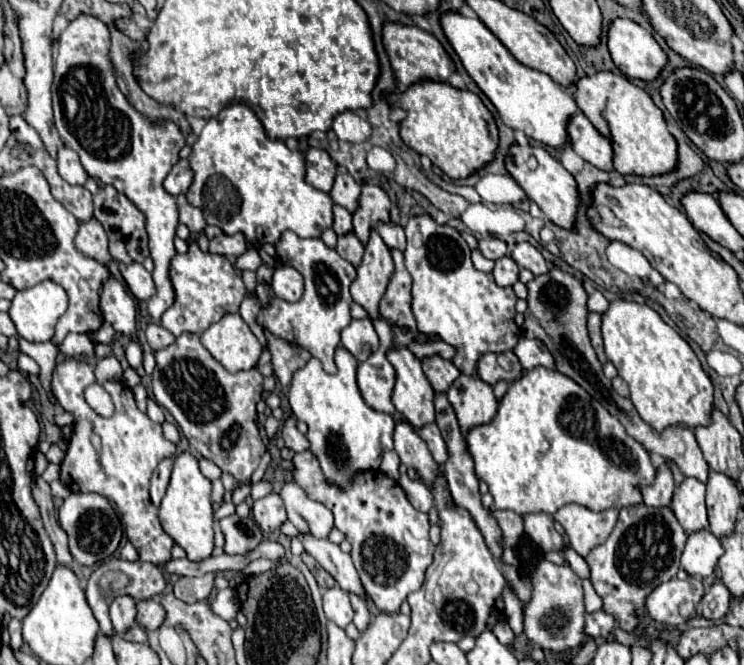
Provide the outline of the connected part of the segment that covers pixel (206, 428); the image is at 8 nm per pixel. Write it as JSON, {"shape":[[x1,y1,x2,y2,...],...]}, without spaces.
{"shape":[[183,333,167,349,155,353,151,389,155,401,173,415,193,453,213,461,221,471,231,473,237,481,253,475,261,455,265,453,255,411,263,393,263,375,255,367,229,373,201,345,199,335]]}

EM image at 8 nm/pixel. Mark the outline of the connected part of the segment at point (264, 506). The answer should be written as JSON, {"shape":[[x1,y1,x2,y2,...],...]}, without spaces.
{"shape":[[269,493,253,503,253,517,257,525,263,529,263,533,277,531,283,521,287,519,283,499,277,493]]}

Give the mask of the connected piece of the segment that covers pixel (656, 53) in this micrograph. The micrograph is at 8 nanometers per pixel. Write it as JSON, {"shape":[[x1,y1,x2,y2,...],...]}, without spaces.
{"shape":[[615,19,611,23,611,27,607,31,607,45,611,51,613,63,629,79,641,79,645,83,651,83,661,75,663,67,669,63,665,51,659,47,655,37,647,29,643,29,641,25,633,23,631,19]]}

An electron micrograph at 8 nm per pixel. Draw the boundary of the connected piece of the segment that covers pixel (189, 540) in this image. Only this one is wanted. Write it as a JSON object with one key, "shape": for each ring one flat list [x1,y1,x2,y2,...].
{"shape":[[183,451,173,457,171,481,167,487,167,495,159,507,159,519,167,535,173,537,177,545,181,545,187,553,187,559,201,561,211,557,213,553,213,507,211,507,211,481,201,473,199,459]]}

